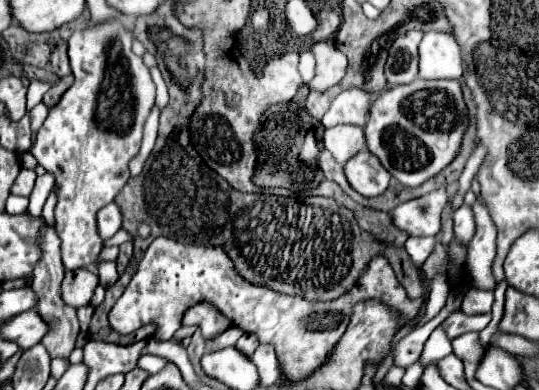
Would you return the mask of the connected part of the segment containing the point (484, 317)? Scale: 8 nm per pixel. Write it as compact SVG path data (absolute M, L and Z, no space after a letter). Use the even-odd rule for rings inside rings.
M458 309L441 326L449 338L457 338L459 334L465 334L465 332L481 332L491 322L491 319L490 313L469 316Z

